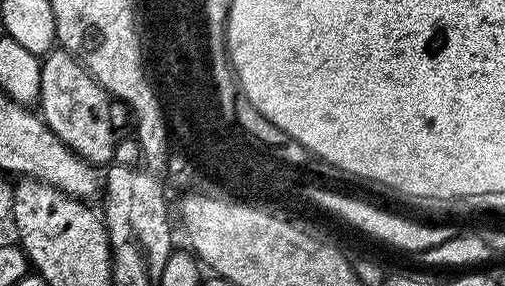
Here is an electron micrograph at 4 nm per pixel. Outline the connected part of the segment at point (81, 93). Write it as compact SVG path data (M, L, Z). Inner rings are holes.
M54 47L41 60L39 78L39 115L60 140L94 166L108 165L113 160L117 136L117 119L123 108L70 52Z

